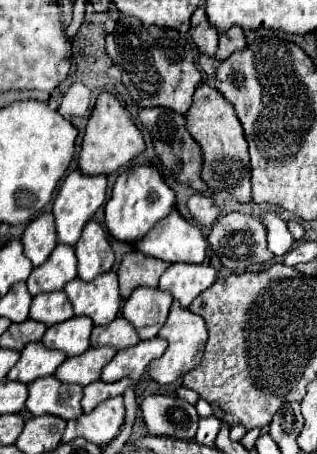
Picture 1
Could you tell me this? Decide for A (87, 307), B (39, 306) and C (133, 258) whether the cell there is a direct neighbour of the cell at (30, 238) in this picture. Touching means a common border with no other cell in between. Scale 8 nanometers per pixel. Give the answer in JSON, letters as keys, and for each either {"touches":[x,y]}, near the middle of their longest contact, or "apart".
{"A":"apart","B":"apart","C":"apart"}

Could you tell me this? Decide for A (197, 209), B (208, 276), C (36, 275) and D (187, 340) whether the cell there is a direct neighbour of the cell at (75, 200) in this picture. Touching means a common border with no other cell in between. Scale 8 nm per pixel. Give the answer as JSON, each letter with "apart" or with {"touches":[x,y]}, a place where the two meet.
{"A":"apart","B":"apart","C":{"touches":[65,244]},"D":"apart"}

